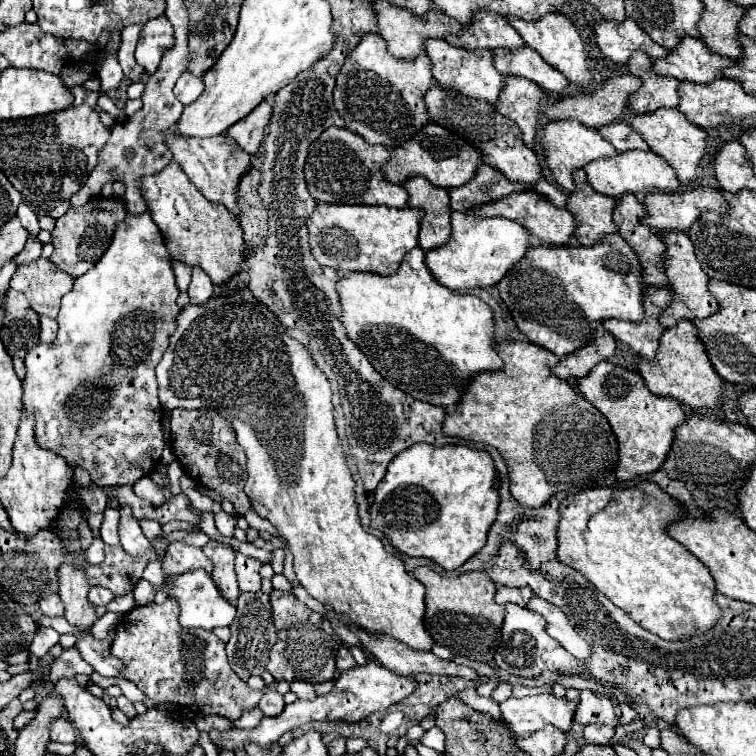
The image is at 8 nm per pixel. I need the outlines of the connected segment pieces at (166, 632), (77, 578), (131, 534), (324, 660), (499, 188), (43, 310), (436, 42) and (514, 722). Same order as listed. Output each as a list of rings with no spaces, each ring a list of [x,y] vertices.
[[[166,599],[162,605],[150,603],[142,607],[134,607],[128,611],[118,623],[116,623],[116,639],[110,647],[112,655],[118,657],[126,665],[124,677],[132,681],[146,697],[150,697],[156,703],[174,703],[188,707],[194,713],[202,715],[222,715],[230,721],[236,721],[244,709],[258,707],[264,691],[254,691],[242,683],[242,680],[230,669],[226,653],[224,653],[224,641],[218,639],[212,631],[202,629],[184,629],[178,623],[178,603]]]
[[[70,563],[62,565],[60,569],[60,599],[66,607],[66,621],[70,625],[88,631],[96,621],[96,607],[88,601],[90,585],[86,585],[86,577],[82,577],[82,571],[74,569]]]
[[[120,507],[120,523],[118,523],[118,535],[120,543],[130,555],[148,555],[150,553],[150,541],[144,537],[138,521],[132,517],[132,511],[128,507]]]
[[[272,591],[270,593],[270,605],[272,605],[272,619],[278,631],[278,641],[270,651],[270,661],[266,669],[274,675],[278,681],[308,681],[308,683],[322,683],[332,681],[336,677],[336,651],[342,645],[340,637],[332,631],[330,623],[310,611],[302,601],[298,601],[294,595],[284,591]]]
[[[480,165],[468,183],[460,187],[452,187],[448,193],[450,193],[452,209],[470,213],[472,207],[480,203],[488,203],[498,197],[504,197],[506,193],[510,195],[514,191],[526,189],[530,189],[526,183],[510,181],[498,169],[492,169],[490,165]]]
[[[36,259],[30,265],[22,265],[16,269],[10,287],[24,293],[30,301],[30,307],[38,315],[46,315],[56,319],[60,309],[60,299],[74,285],[74,279],[68,273],[54,269],[48,259]]]
[[[426,39],[424,41],[424,51],[430,57],[432,75],[438,83],[448,81],[448,85],[454,85],[454,89],[458,89],[460,93],[466,93],[468,97],[484,99],[490,105],[498,103],[498,93],[502,89],[504,77],[494,69],[490,49],[472,49],[472,51],[468,51],[468,49],[454,47],[450,43],[446,43],[444,39]]]
[[[530,695],[524,699],[510,697],[500,703],[504,721],[522,737],[530,737],[544,725],[554,725],[556,729],[568,733],[572,729],[576,707],[578,701],[556,699],[554,695]]]

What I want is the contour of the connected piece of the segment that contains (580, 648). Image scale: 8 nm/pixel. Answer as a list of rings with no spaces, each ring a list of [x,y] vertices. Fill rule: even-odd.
[[[532,597],[528,609],[540,613],[546,619],[548,623],[546,631],[550,631],[550,637],[554,637],[568,653],[572,653],[580,661],[586,661],[590,657],[592,653],[590,645],[572,629],[566,615],[556,605],[550,605],[548,601],[542,601],[540,597]]]

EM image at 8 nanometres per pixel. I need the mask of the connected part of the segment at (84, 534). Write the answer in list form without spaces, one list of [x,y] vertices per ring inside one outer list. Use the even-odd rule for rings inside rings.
[[[86,517],[82,519],[82,523],[80,523],[80,527],[78,527],[78,535],[80,535],[80,545],[82,545],[82,549],[86,551],[86,549],[90,547],[90,543],[92,543],[92,529],[90,529]]]

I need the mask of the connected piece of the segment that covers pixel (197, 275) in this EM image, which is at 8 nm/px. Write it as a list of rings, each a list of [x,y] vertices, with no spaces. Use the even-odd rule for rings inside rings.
[[[192,269],[192,283],[188,287],[188,297],[192,305],[204,305],[214,295],[214,287],[210,277],[204,277],[202,269]]]

